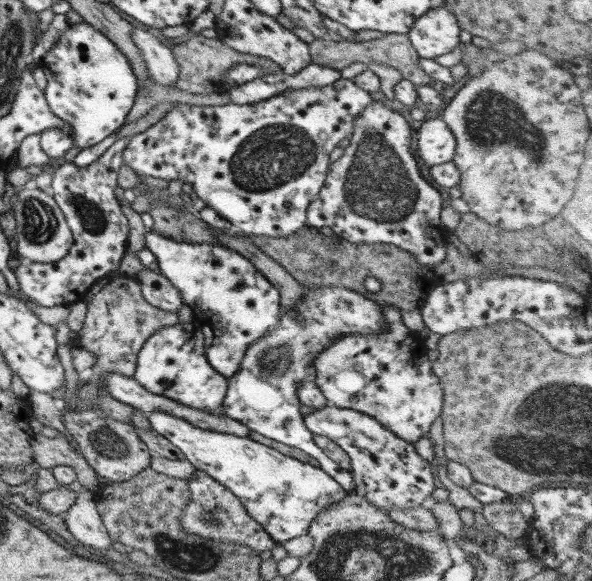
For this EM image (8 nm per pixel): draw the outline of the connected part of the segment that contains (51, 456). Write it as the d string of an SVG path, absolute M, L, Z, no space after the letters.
M61 432L56 434L55 438L41 435L30 439L36 468L52 469L57 465L69 465L75 469L82 491L97 491L99 489L95 478L97 473L90 467L87 459L73 448L64 434Z

